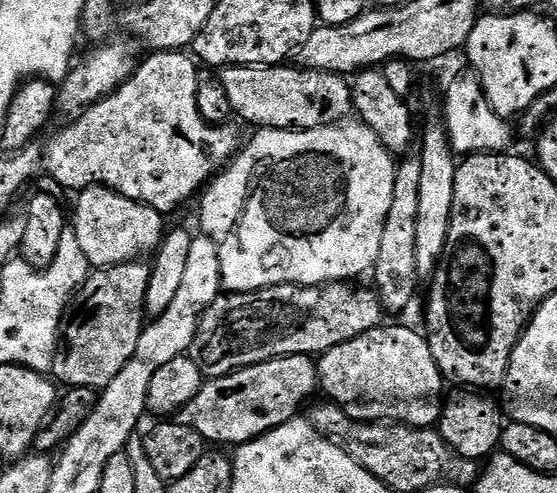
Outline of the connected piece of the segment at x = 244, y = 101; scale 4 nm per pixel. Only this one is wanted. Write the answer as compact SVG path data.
M282 63L267 66L235 65L222 68L220 74L234 114L238 118L241 116L252 127L318 129L321 125L344 122L354 112L350 82L339 73L315 71L293 63Z

